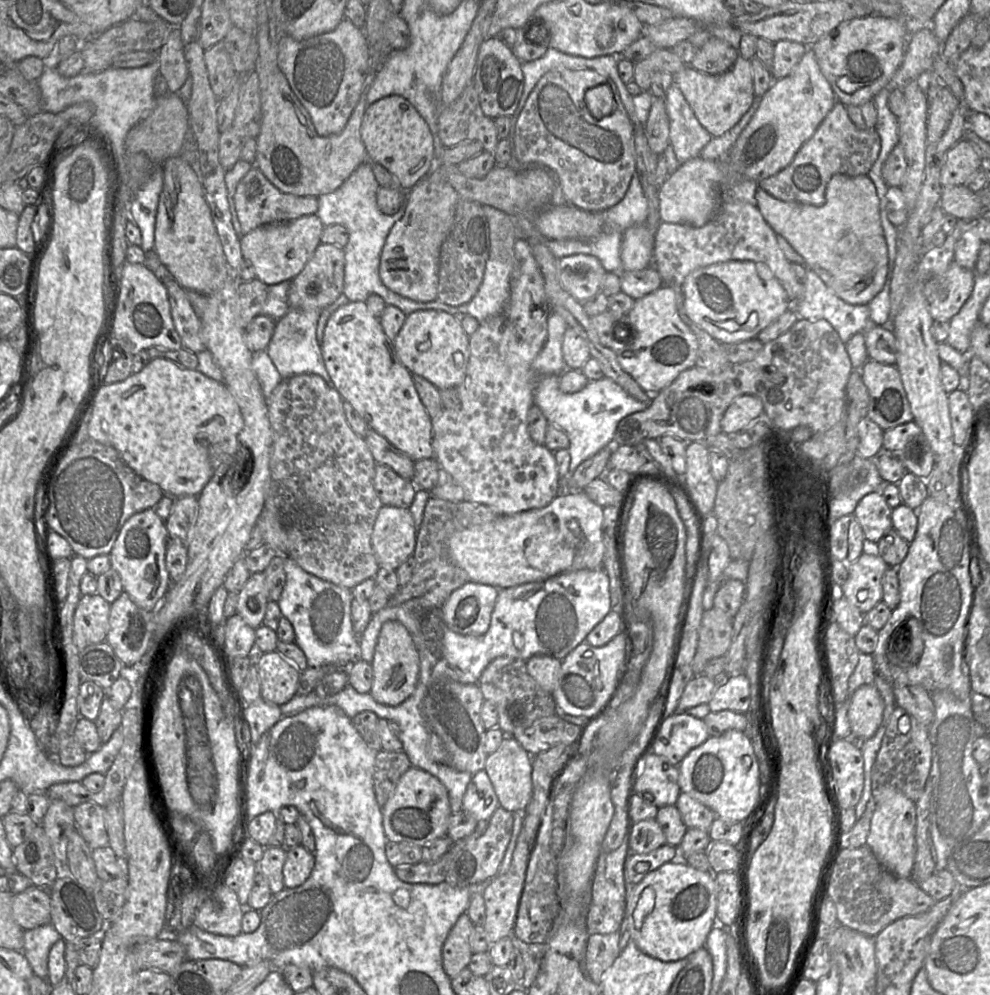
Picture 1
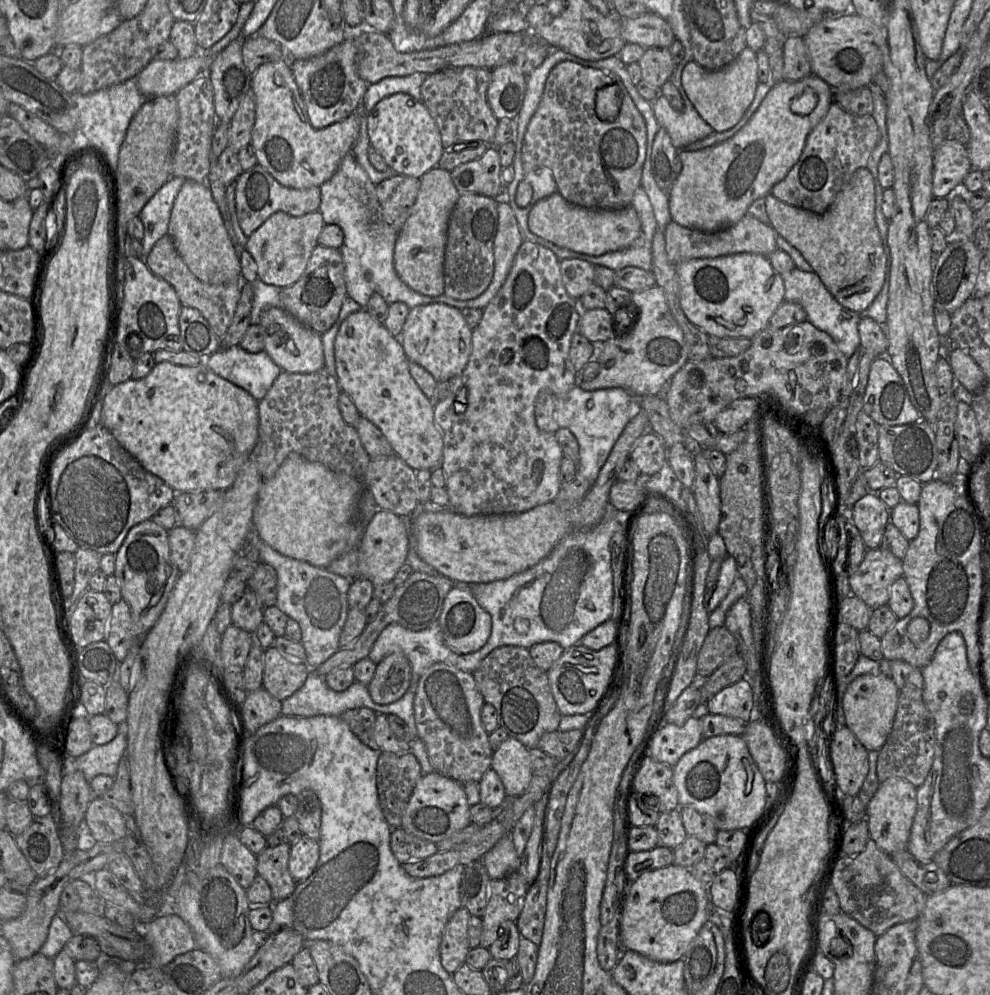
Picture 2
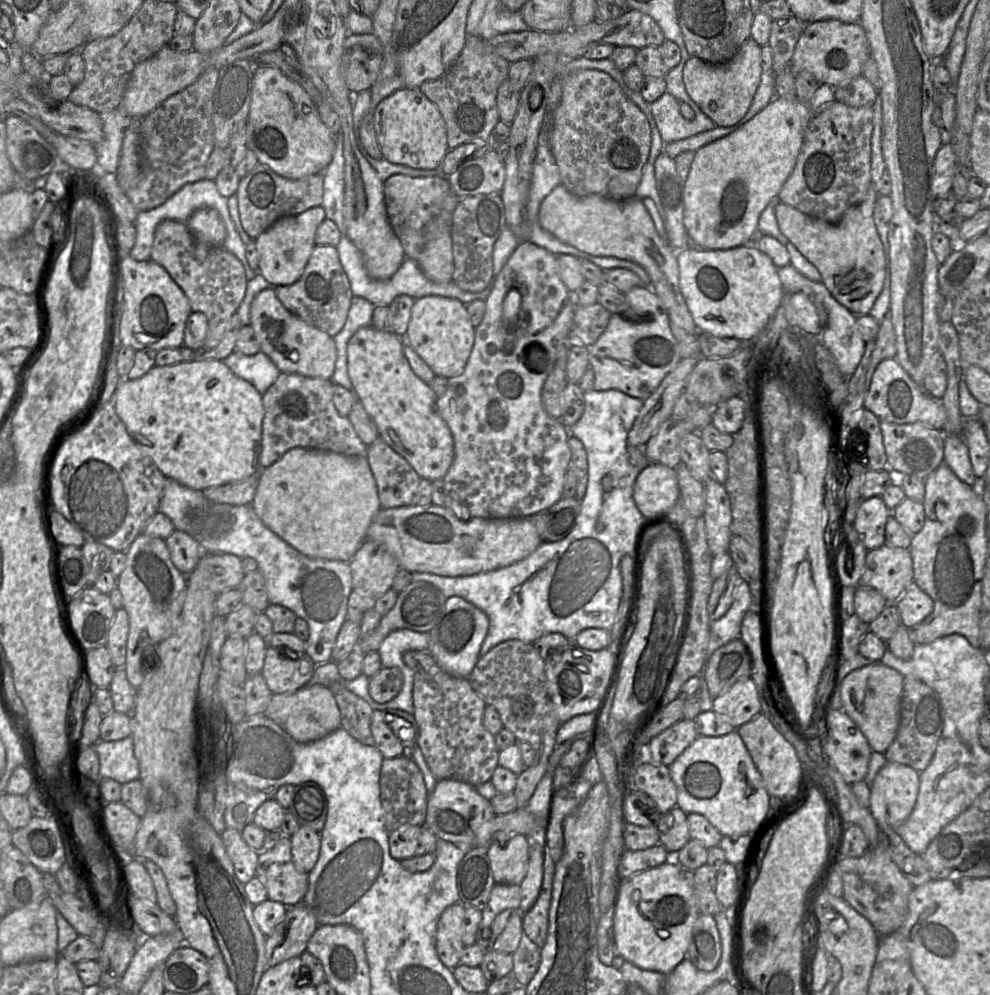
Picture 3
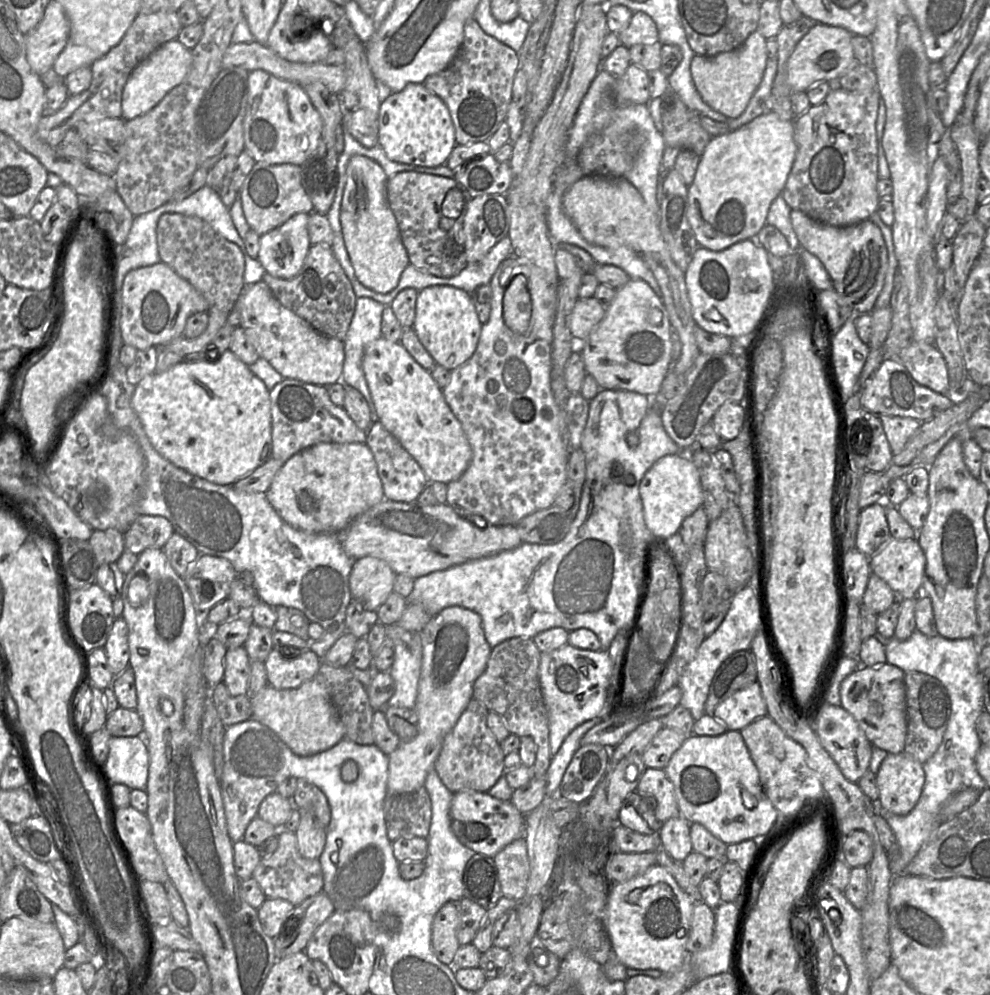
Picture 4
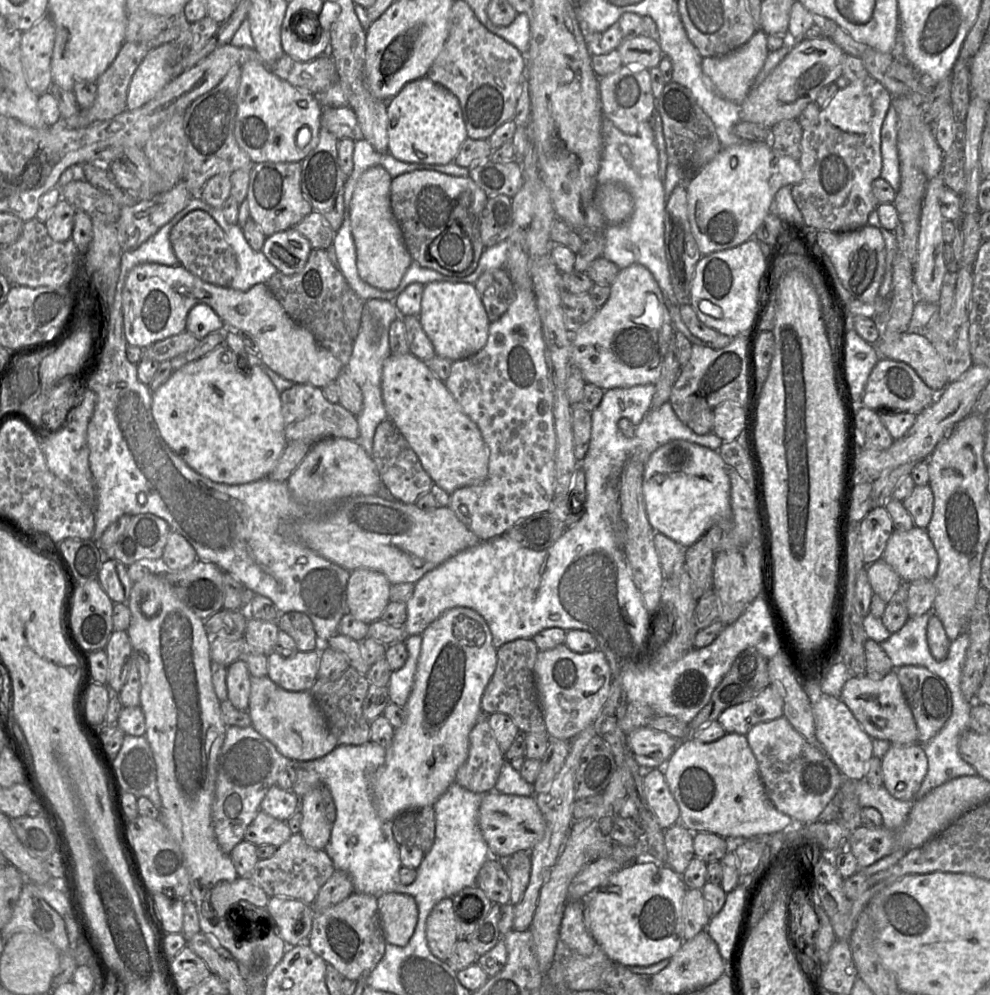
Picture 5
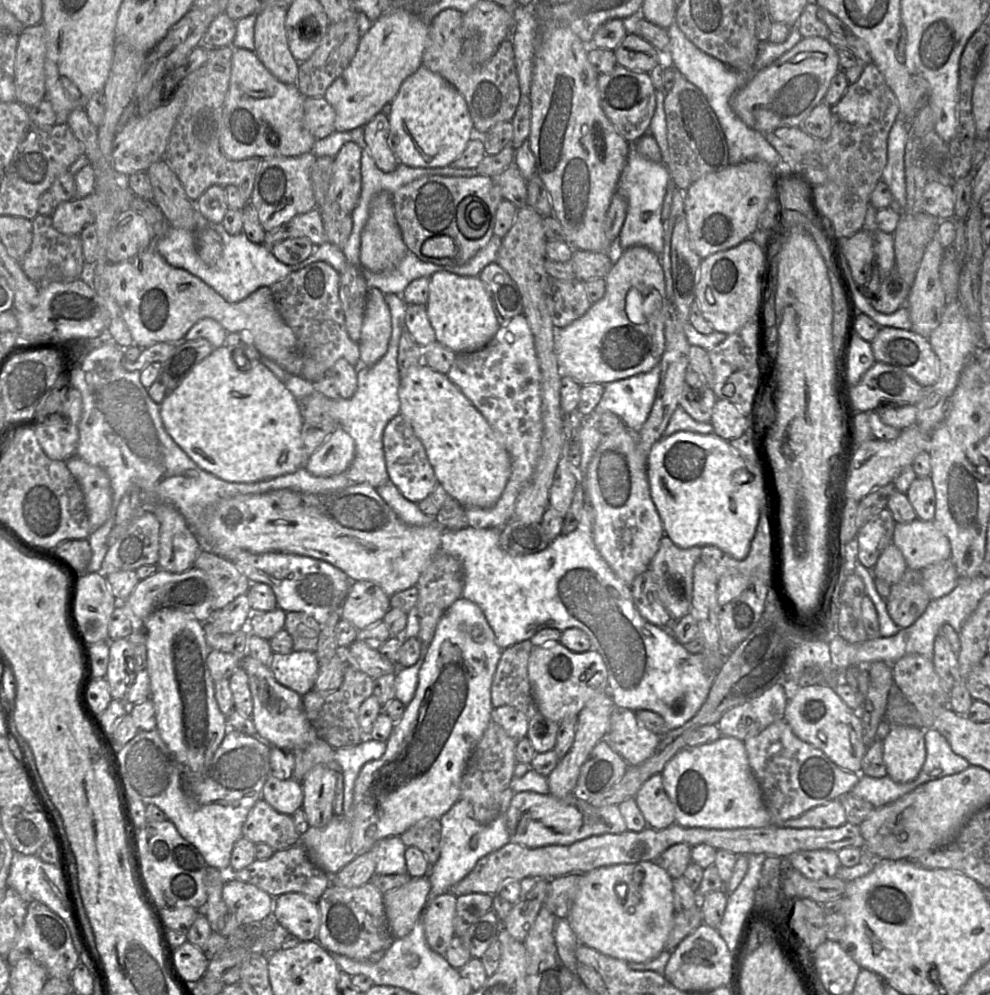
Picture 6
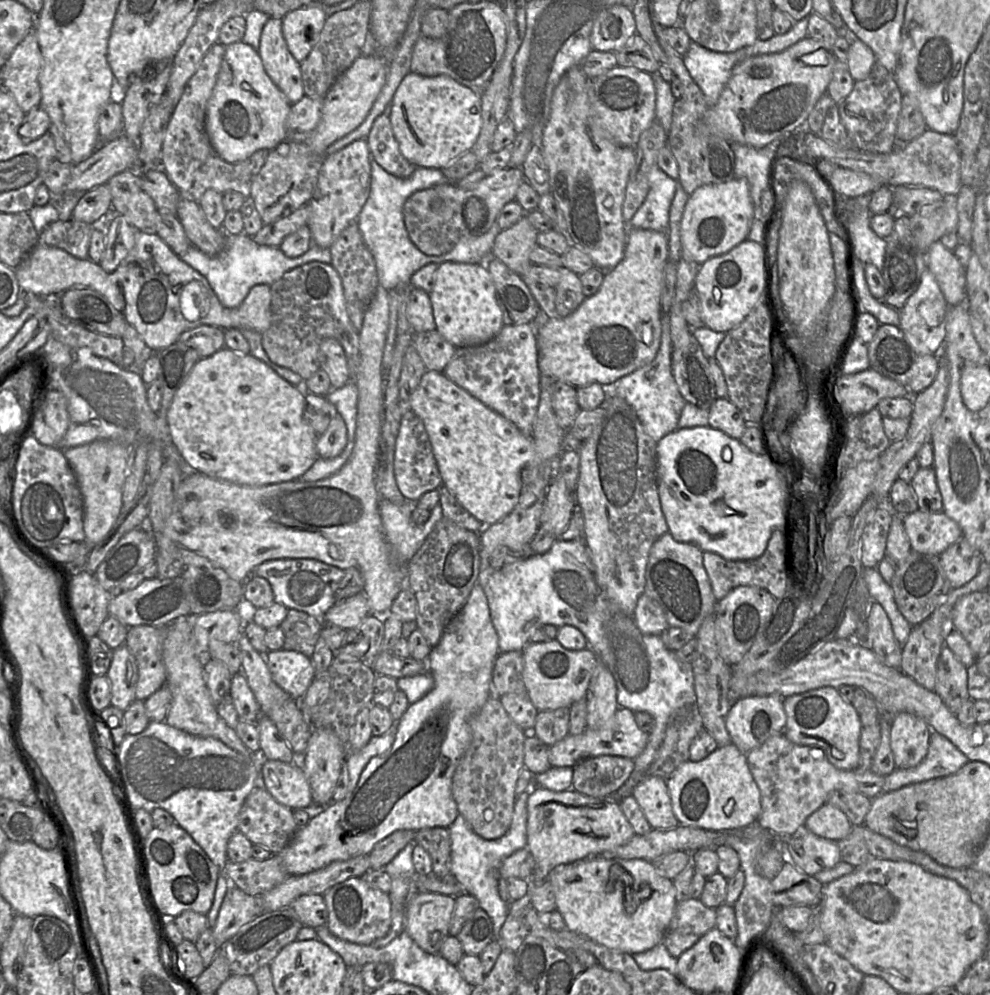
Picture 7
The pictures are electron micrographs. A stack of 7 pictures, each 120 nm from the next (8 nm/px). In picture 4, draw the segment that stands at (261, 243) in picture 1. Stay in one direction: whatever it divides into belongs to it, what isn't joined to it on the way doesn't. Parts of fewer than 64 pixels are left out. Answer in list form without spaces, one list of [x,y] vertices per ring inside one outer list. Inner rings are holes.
[[[298,213],[260,236],[258,260],[266,273],[291,279],[300,272],[312,245],[307,228],[309,216]]]

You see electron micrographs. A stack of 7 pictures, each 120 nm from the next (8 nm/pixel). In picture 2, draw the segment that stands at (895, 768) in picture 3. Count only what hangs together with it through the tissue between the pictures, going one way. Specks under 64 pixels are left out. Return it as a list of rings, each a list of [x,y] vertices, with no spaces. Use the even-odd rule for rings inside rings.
[[[892,777],[879,784],[878,790],[867,805],[870,838],[885,853],[907,849],[912,823],[917,811],[917,787],[905,779]]]

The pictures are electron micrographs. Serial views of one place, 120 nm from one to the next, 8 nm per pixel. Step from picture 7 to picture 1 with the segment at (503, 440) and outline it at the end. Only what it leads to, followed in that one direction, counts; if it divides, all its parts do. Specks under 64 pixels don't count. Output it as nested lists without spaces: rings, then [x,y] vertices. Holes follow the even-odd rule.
[[[350,301],[331,314],[320,349],[335,389],[344,401],[348,401],[353,406],[370,429],[385,437],[414,462],[434,457],[432,419],[420,400],[411,372],[399,361],[393,342],[388,339],[379,319],[372,315],[365,301]]]

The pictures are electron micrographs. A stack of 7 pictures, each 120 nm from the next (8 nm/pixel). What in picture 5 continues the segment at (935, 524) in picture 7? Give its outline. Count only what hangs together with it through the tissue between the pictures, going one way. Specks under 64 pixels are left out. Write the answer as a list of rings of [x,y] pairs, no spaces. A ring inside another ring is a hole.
[[[916,526],[909,531],[895,530],[887,542],[882,559],[906,583],[933,580],[939,563],[928,532]]]

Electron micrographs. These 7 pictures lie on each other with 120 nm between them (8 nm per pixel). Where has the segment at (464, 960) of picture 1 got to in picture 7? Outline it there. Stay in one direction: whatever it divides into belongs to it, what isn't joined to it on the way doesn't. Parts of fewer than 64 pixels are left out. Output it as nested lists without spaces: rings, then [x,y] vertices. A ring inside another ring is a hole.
[[[413,892],[406,903],[405,928],[408,935],[427,953],[440,954],[444,940],[449,936],[455,897],[430,892]]]

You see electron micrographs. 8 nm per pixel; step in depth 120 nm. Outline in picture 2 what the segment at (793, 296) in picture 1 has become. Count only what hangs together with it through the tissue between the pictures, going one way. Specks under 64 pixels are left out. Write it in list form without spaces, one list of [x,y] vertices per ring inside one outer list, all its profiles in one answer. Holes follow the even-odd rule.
[[[748,213],[736,224],[714,233],[689,229],[671,221],[664,230],[664,237],[668,260],[674,266],[692,259],[716,258],[736,253],[755,253],[768,257],[778,248],[773,227]]]

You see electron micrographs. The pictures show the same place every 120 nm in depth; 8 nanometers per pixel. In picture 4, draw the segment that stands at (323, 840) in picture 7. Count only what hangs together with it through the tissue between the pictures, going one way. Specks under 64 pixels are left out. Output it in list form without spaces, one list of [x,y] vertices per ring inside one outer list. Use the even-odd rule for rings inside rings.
[[[459,606],[447,607],[432,617],[421,631],[421,639],[422,666],[414,707],[418,716],[418,733],[413,739],[402,741],[397,749],[388,755],[387,793],[412,793],[424,787],[427,774],[434,769],[443,739],[454,728],[473,698],[474,683],[484,673],[492,651],[484,636],[481,617],[469,609]]]

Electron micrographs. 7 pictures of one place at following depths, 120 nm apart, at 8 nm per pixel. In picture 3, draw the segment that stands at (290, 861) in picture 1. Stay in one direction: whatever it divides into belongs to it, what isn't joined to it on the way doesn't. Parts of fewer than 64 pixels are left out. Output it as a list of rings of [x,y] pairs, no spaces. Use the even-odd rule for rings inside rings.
[[[300,826],[291,838],[291,855],[295,868],[308,874],[317,863],[321,836],[308,826]]]

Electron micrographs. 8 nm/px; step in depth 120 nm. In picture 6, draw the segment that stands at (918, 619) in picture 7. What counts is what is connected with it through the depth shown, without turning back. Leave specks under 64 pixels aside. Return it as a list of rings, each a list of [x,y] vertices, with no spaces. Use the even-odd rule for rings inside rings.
[[[907,568],[900,580],[891,586],[886,601],[887,611],[894,623],[902,629],[911,626],[924,613],[931,602],[922,584],[921,570]]]

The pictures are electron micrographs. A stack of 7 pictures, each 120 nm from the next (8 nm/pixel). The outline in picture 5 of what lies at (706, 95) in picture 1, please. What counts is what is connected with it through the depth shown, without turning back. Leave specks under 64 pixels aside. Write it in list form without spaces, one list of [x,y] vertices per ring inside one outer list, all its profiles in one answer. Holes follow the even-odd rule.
[[[758,29],[746,44],[731,53],[703,58],[702,71],[721,97],[739,105],[743,103],[770,52],[767,37],[768,35],[763,30]]]

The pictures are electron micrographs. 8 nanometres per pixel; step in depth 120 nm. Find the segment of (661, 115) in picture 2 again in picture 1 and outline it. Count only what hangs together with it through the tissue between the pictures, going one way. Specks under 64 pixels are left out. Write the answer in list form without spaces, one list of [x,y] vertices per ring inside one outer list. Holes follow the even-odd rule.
[[[675,80],[665,96],[665,106],[669,118],[669,144],[681,165],[698,157],[712,136],[696,118]]]

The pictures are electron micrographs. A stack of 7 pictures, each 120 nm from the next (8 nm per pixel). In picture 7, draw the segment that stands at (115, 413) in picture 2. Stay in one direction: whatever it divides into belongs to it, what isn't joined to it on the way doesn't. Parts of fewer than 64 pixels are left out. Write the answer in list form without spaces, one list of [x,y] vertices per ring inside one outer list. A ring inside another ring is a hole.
[[[224,346],[212,355],[201,358],[176,391],[166,415],[170,440],[190,470],[198,471],[219,480],[242,486],[264,486],[299,479],[311,468],[318,458],[316,450],[318,436],[304,417],[305,394],[306,391],[302,386],[291,385],[267,364],[255,358],[250,353],[239,353]]]

